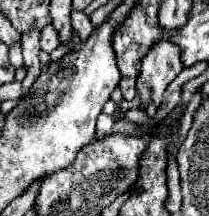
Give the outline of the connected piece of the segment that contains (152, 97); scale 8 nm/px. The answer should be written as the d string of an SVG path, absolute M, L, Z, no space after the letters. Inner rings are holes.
M166 41L154 45L142 59L142 71L138 75L136 89L140 97L140 109L148 117L156 115L166 87L178 77L182 69L184 65L180 61L180 49Z

